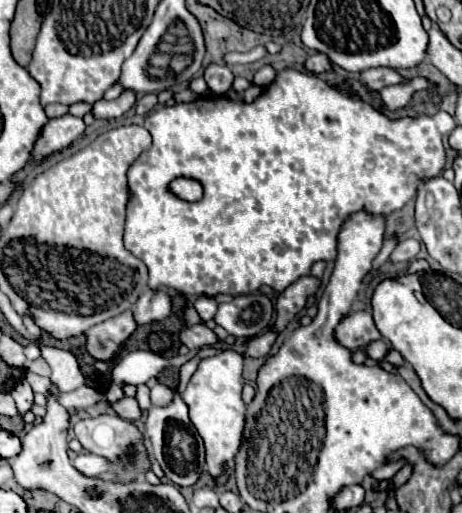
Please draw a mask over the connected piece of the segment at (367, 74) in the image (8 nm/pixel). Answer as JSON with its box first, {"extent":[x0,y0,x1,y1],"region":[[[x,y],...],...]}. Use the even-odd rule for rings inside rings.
{"extent":[361,67,405,91],"region":[[[389,67],[367,69],[367,71],[361,73],[361,83],[367,85],[369,89],[377,89],[377,91],[381,91],[387,85],[397,85],[397,83],[403,83],[403,81],[405,79],[395,69],[389,69]]]}

